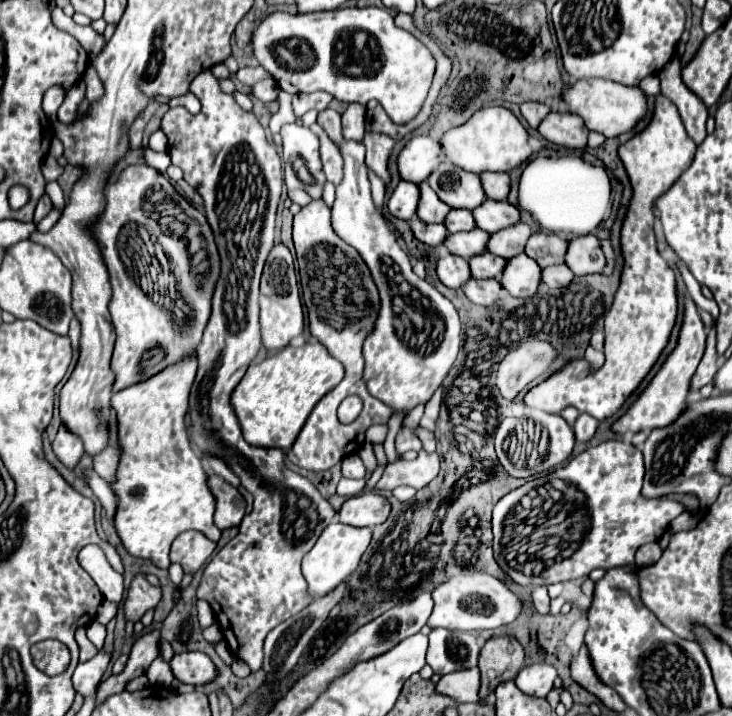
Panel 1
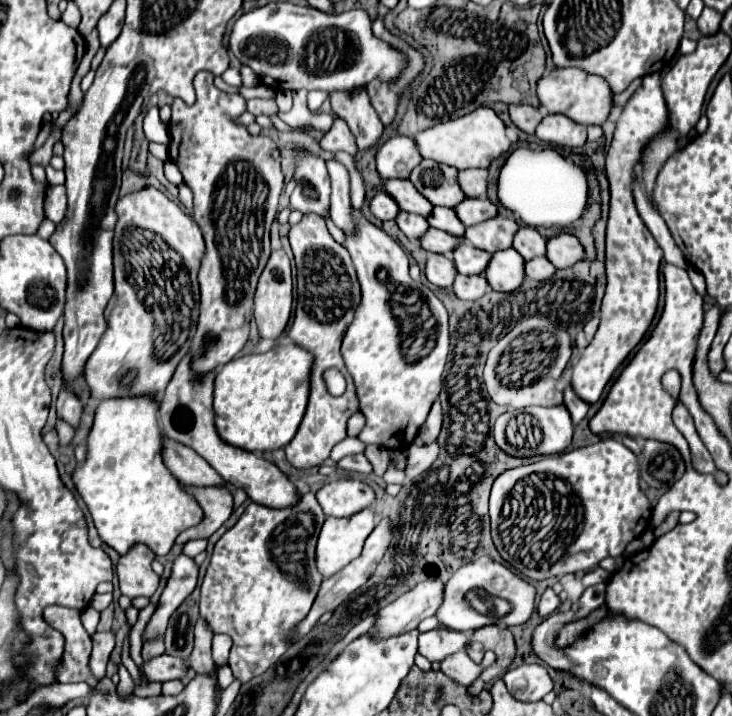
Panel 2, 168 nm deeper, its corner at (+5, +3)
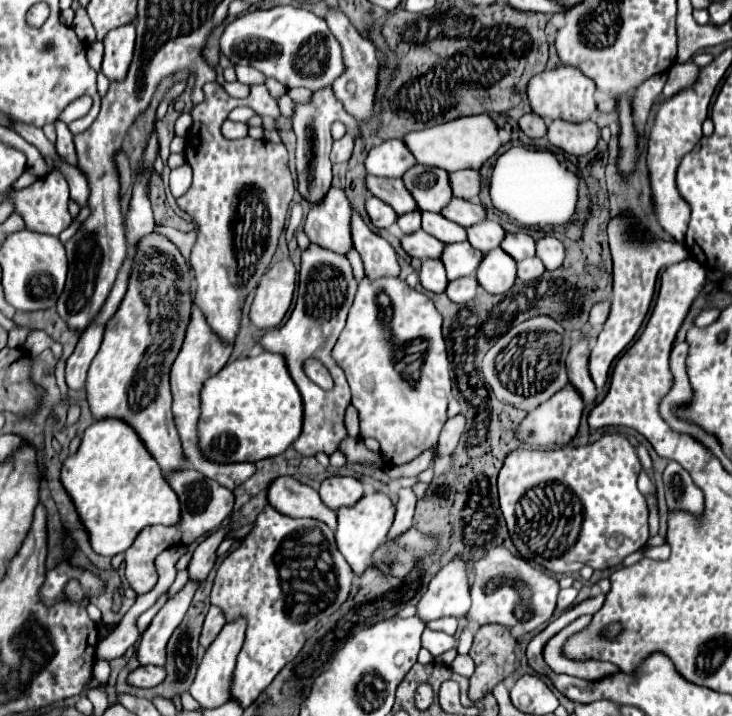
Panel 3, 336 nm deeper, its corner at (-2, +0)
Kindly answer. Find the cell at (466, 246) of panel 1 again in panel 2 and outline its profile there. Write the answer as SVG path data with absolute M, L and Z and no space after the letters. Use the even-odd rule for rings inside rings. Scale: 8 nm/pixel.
M429 228L429 232L425 232L425 236L421 238L421 246L425 250L445 254L445 256L449 256L457 248L459 242L461 242L461 238L457 238L449 232L441 232L437 228Z

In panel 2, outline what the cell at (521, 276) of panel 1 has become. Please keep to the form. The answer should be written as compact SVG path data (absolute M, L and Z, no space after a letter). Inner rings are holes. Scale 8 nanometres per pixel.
M513 248L495 252L495 256L491 258L491 262L485 270L485 278L489 280L493 290L515 292L525 280L523 256Z

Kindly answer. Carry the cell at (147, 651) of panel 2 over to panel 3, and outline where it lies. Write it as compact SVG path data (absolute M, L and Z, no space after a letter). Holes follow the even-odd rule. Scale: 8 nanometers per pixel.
M188 579L188 583L166 601L166 605L156 613L150 627L142 633L138 643L138 661L140 665L164 665L166 663L166 643L172 631L184 619L190 601L198 589L198 581Z

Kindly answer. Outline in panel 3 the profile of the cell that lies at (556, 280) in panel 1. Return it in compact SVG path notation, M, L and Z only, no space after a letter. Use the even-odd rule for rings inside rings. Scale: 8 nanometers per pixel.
M532 257L532 259L524 259L520 263L516 263L516 277L522 281L534 281L544 273L544 265L540 263L540 259Z

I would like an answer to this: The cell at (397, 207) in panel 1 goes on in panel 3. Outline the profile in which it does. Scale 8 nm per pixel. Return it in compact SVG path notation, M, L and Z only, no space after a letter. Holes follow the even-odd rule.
M366 197L366 213L368 213L372 225L378 229L382 229L382 227L388 229L398 219L398 215L384 201L380 201L376 197Z

